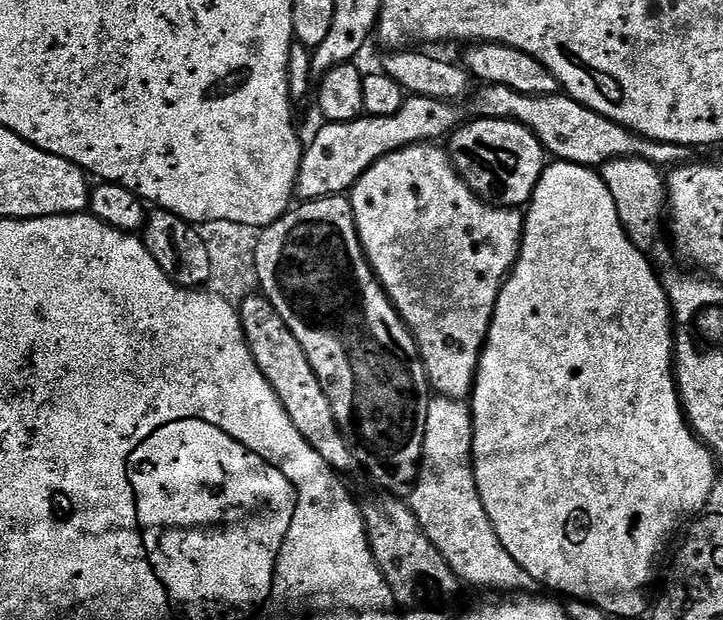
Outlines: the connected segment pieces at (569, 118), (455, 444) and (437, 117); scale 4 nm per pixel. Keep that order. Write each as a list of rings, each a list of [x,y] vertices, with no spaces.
[[[484,84],[478,88],[475,89],[476,97],[475,92],[471,97],[477,117],[485,120],[513,120],[526,126],[536,135],[545,153],[556,160],[599,169],[609,160],[620,160],[626,156],[634,156],[657,166],[683,164],[690,156],[690,150],[686,146],[647,140],[645,136],[631,132],[618,122],[590,110],[587,104],[578,103],[568,94],[531,96],[518,90],[510,90],[510,86],[497,84]]]
[[[433,395],[431,399],[429,399],[428,409],[426,410],[424,457],[420,459],[420,475],[417,476],[416,483],[411,485],[410,493],[411,492],[410,503],[412,512],[418,518],[418,522],[426,534],[426,538],[430,538],[430,542],[434,542],[434,546],[438,546],[438,554],[442,554],[442,558],[446,558],[446,562],[456,571],[457,577],[459,577],[463,583],[465,580],[466,583],[473,584],[476,588],[497,588],[497,593],[500,594],[528,594],[533,591],[534,581],[530,578],[530,574],[526,574],[526,570],[522,570],[522,566],[518,566],[518,562],[514,562],[514,558],[510,558],[510,554],[506,554],[506,546],[502,546],[502,542],[498,542],[498,534],[494,534],[494,526],[486,514],[486,506],[482,506],[482,502],[480,501],[478,486],[476,485],[474,470],[472,469],[472,410],[464,400],[455,400],[449,396],[437,395]]]
[[[409,95],[396,114],[365,114],[358,120],[349,120],[347,124],[321,123],[316,137],[309,144],[307,141],[304,148],[296,179],[296,196],[305,201],[317,200],[320,196],[351,193],[356,179],[386,154],[397,152],[411,144],[439,141],[439,136],[447,137],[453,127],[452,112],[448,108],[451,107],[443,100]]]

